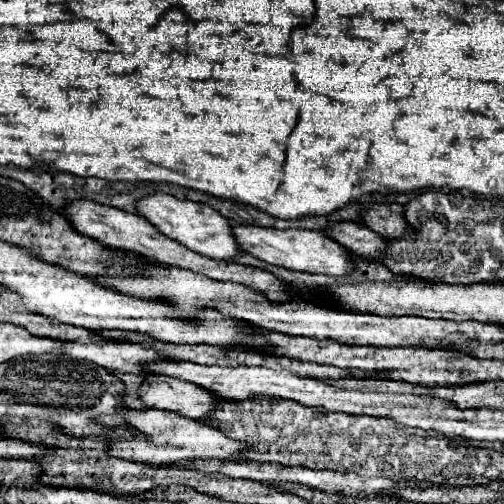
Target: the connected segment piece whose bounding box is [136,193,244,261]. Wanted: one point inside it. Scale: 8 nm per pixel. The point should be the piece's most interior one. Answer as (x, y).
(196, 225)

